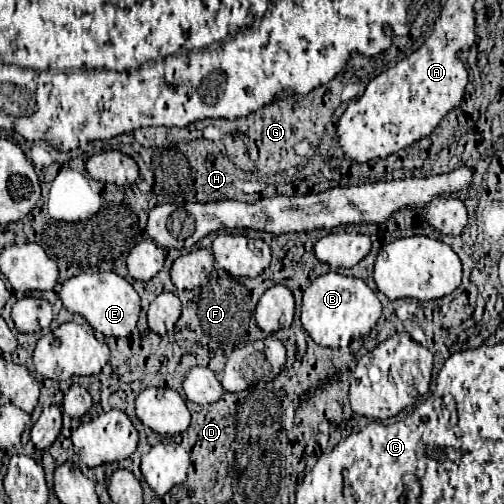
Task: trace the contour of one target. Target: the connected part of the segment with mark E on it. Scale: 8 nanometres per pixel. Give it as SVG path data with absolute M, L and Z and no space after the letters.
M95 272L95 274L77 274L63 282L61 286L61 302L71 314L83 316L95 332L103 336L125 338L137 324L141 312L139 294L133 286L115 272Z

